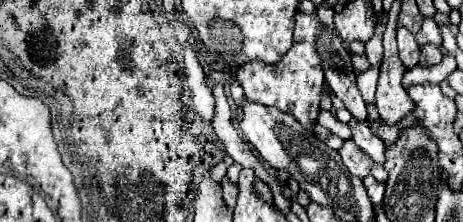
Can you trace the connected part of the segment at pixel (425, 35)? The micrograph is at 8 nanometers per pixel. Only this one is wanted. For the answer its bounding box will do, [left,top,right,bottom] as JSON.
[415,18,442,47]

